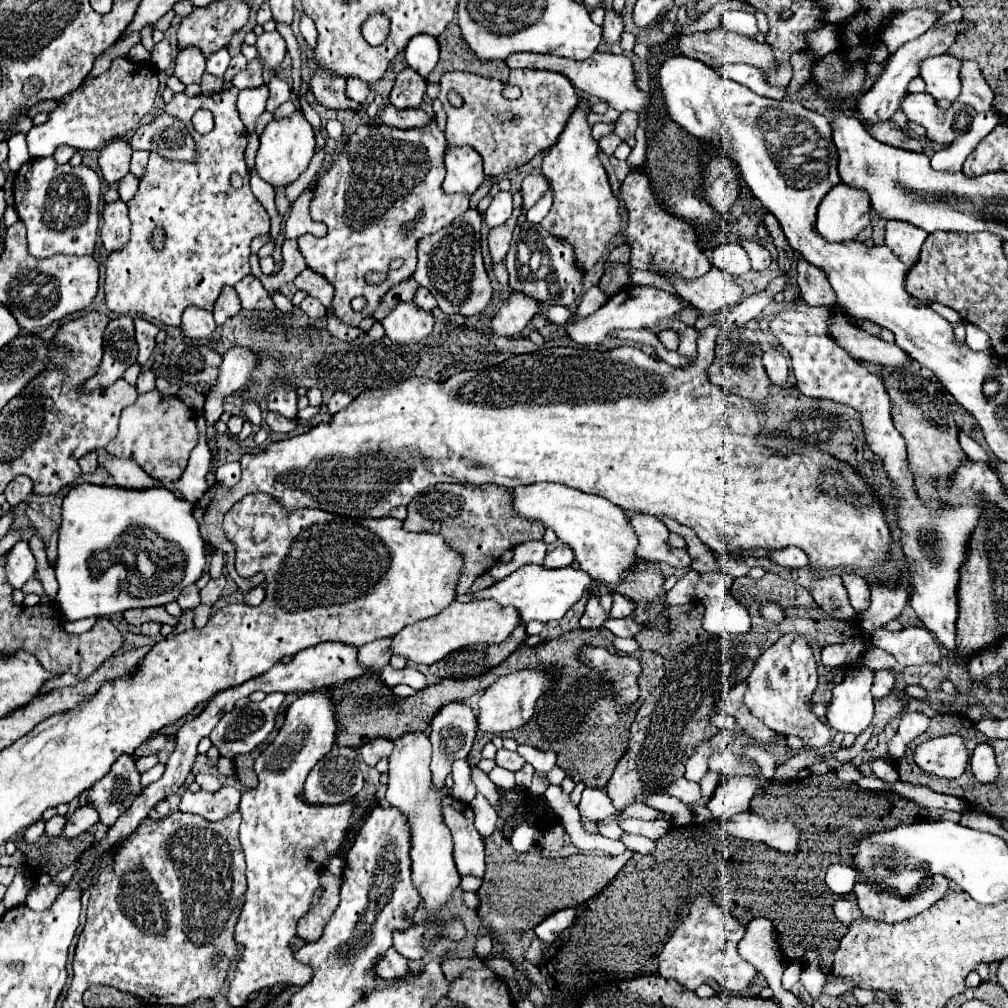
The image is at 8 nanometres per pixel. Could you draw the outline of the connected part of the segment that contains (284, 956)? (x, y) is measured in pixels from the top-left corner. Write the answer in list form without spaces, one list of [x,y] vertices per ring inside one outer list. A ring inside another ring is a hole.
[[[315,687],[301,697],[297,697],[285,715],[285,723],[279,731],[279,735],[273,739],[273,743],[255,759],[255,773],[259,777],[259,785],[255,789],[249,789],[243,793],[241,799],[241,827],[239,827],[239,839],[241,849],[245,853],[247,861],[247,895],[245,905],[239,915],[235,937],[237,943],[243,945],[241,961],[237,963],[235,977],[231,981],[227,999],[233,1007],[241,1007],[247,1001],[247,995],[253,991],[261,991],[265,987],[273,987],[277,983],[285,985],[305,985],[311,977],[311,969],[307,965],[301,965],[295,961],[293,951],[289,947],[289,941],[295,937],[295,925],[297,921],[309,911],[311,897],[319,889],[319,877],[317,871],[325,867],[325,859],[331,853],[337,853],[341,847],[345,833],[349,829],[349,815],[355,807],[353,803],[339,803],[339,805],[309,805],[303,801],[301,791],[305,777],[309,769],[323,757],[323,753],[329,753],[335,745],[337,737],[337,697],[331,693],[329,687]]]

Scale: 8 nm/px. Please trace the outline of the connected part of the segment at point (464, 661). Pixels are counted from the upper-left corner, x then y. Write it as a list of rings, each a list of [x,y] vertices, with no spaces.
[[[517,625],[515,631],[505,639],[505,643],[497,645],[471,645],[459,651],[449,653],[449,657],[443,657],[437,661],[437,665],[431,665],[429,671],[437,677],[449,677],[449,679],[467,679],[487,673],[489,669],[501,665],[513,651],[519,649],[519,645],[525,641],[527,631],[525,625]]]

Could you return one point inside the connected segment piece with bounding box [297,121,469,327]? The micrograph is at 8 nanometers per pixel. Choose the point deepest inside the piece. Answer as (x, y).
(384, 176)

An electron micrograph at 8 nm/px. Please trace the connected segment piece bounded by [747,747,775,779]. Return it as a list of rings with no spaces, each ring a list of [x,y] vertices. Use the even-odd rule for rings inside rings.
[[[749,747],[749,749],[747,749],[747,757],[755,759],[755,761],[761,765],[763,775],[765,775],[767,779],[773,779],[773,773],[775,773],[775,759],[773,759],[767,751],[761,751],[761,749],[755,749],[755,747]]]

